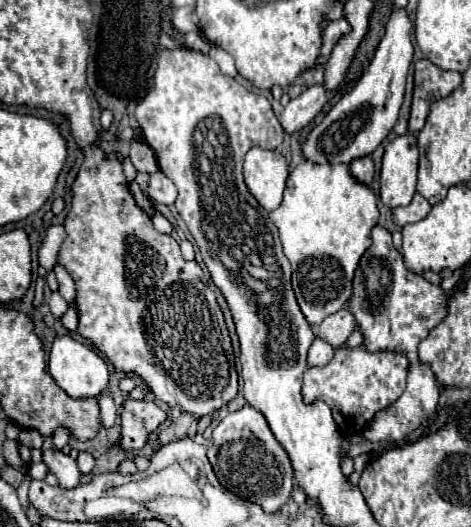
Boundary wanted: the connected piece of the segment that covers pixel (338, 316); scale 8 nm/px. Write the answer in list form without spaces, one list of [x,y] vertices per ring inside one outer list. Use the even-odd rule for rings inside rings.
[[[341,308],[339,312],[327,316],[319,326],[317,326],[317,336],[329,342],[333,348],[339,348],[349,334],[355,330],[355,320],[347,308]]]

